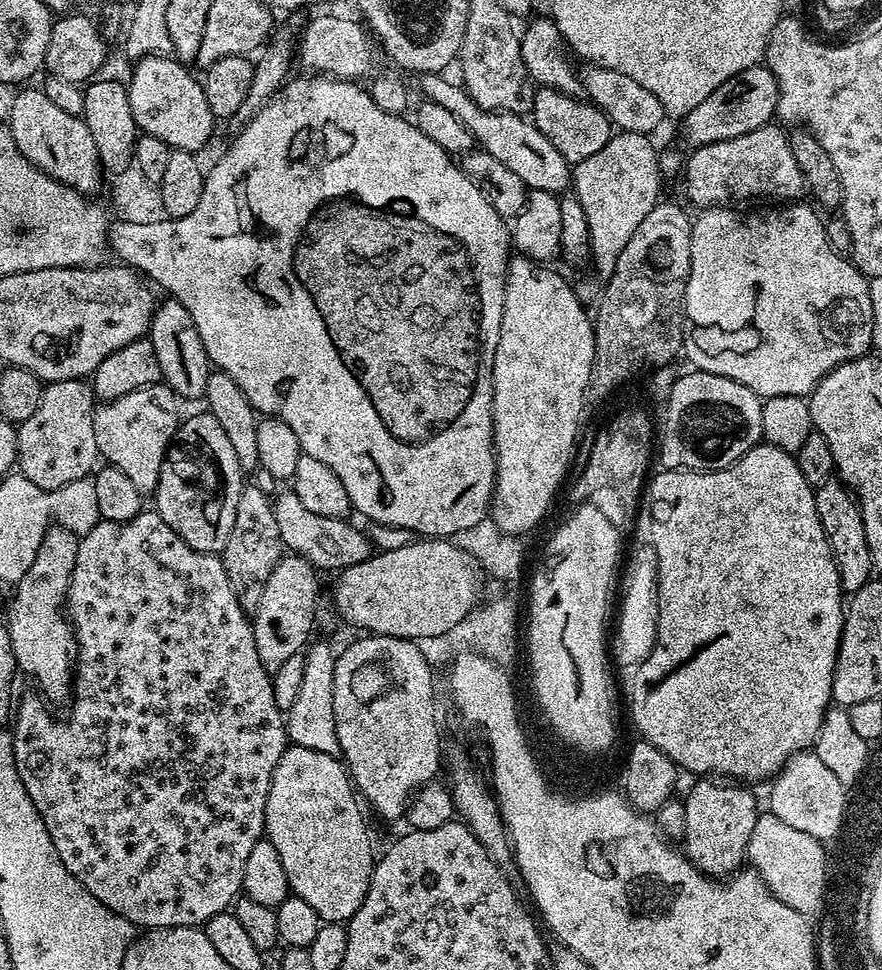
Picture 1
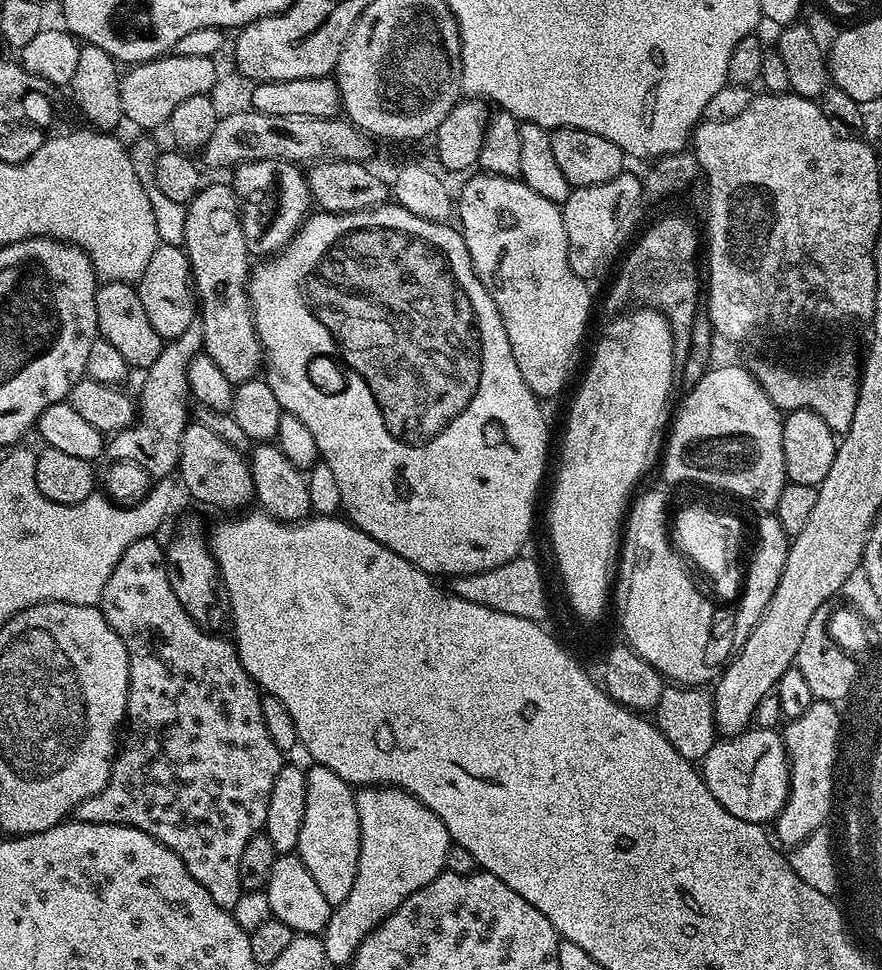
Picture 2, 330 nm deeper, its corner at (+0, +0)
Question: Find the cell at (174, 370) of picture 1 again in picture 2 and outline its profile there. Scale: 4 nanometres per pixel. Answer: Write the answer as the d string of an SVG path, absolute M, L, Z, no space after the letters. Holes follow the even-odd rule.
M159 244L151 256L142 278L136 284L138 298L142 298L142 307L150 317L150 326L166 342L185 333L192 320L198 316L198 301L194 295L192 267L184 248L175 248L169 244Z

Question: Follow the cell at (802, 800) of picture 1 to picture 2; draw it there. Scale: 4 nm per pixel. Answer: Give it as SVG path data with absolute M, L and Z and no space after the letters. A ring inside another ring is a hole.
M754 726L736 736L717 739L700 761L700 773L722 808L742 821L767 825L787 804L788 755L783 735L777 729Z

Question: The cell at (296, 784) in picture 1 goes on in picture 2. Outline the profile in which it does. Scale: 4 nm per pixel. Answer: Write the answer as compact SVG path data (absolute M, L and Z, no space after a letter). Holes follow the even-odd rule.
M313 763L305 771L306 806L302 814L302 834L298 838L296 852L310 870L310 878L322 890L326 902L333 906L346 902L350 890L354 890L354 878L358 874L360 853L360 823L353 785L347 784L334 770Z

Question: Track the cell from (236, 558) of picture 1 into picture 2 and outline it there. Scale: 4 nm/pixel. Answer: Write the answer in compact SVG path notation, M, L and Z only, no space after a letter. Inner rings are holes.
M195 422L189 423L182 434L178 480L183 491L185 488L194 499L217 504L218 507L225 508L228 511L225 513L228 514L247 509L256 495L245 453L239 452L230 442L226 442L226 438L210 430L210 426Z

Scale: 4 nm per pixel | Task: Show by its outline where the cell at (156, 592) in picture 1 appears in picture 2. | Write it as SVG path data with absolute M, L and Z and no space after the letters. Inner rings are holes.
M152 536L138 538L138 542L130 542L130 546L126 546L122 558L118 558L118 566L114 566L114 574L110 574L106 586L102 586L98 607L100 613L106 618L106 622L110 622L114 634L118 634L118 638L122 638L122 642L126 646L130 666L128 701L126 702L126 731L123 733L122 743L119 745L116 760L112 764L112 773L106 786L97 796L86 798L86 802L82 802L76 807L75 819L91 824L125 824L150 834L150 838L162 842L162 846L174 850L174 854L178 854L178 858L182 858L186 870L190 870L190 874L199 884L206 886L206 894L210 894L210 898L214 898L214 902L218 902L218 906L229 910L235 909L235 904L239 902L240 896L242 897L238 878L238 862L242 862L242 850L246 850L246 842L250 842L250 838L263 829L266 822L266 806L270 806L270 790L274 790L274 778L278 774L278 770L283 768L286 763L278 746L274 746L274 738L270 738L270 734L266 730L266 722L262 722L261 689L257 688L254 681L246 674L240 656L236 653L235 643L231 639L223 640L220 636L211 636L210 633L204 632L208 630L193 622L190 614L186 614L182 602L178 602L178 598L170 586L165 545L159 544L156 538Z

